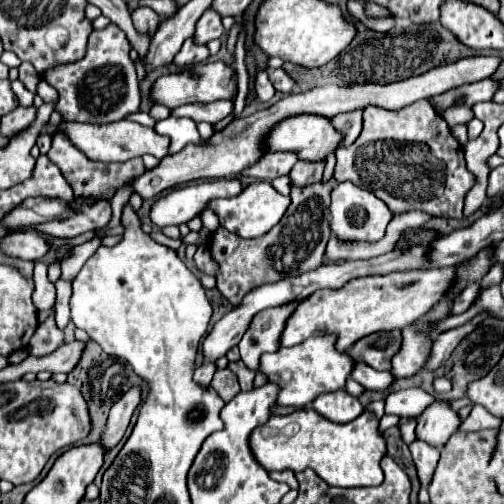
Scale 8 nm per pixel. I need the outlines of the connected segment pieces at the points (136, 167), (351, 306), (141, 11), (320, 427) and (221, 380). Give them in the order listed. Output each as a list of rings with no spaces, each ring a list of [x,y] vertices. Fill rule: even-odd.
[[[57,132],[53,136],[53,146],[51,146],[47,156],[51,158],[51,162],[55,162],[61,168],[65,180],[71,184],[73,192],[77,194],[77,198],[81,198],[85,202],[99,202],[99,200],[111,198],[119,188],[131,184],[135,178],[139,178],[146,171],[145,166],[143,166],[143,160],[140,157],[118,164],[105,164],[89,160],[79,148],[75,148],[75,144],[63,132]]]
[[[433,268],[433,270],[409,270],[391,272],[387,276],[353,278],[337,290],[317,290],[305,298],[291,314],[281,346],[295,346],[311,338],[313,334],[337,334],[337,350],[349,350],[359,338],[379,330],[405,328],[425,316],[455,284],[457,268]]]
[[[139,6],[139,8],[133,10],[133,24],[135,24],[137,30],[141,30],[141,32],[149,30],[149,34],[155,34],[159,22],[161,22],[161,18],[159,18],[151,8]]]
[[[303,408],[289,416],[273,416],[251,434],[251,450],[267,470],[315,470],[329,486],[365,488],[383,482],[381,458],[387,454],[385,436],[379,432],[379,420],[371,412],[347,424],[335,424],[313,408]]]
[[[225,368],[225,370],[217,370],[211,386],[217,390],[217,394],[221,394],[221,398],[225,402],[229,402],[237,392],[239,392],[239,382],[237,382],[237,376]]]

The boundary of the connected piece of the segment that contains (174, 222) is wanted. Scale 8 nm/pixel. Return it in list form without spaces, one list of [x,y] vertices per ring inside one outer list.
[[[221,178],[221,180],[209,180],[209,182],[183,186],[183,188],[171,190],[167,196],[159,198],[151,206],[149,218],[157,228],[181,226],[181,224],[187,224],[191,218],[199,216],[211,200],[233,198],[241,190],[243,190],[243,186],[237,178],[233,178],[233,180]]]

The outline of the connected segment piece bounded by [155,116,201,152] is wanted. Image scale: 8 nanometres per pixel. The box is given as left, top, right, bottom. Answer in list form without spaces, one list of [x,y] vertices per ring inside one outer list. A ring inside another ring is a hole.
[[[169,116],[167,120],[157,122],[155,130],[157,130],[157,134],[163,134],[163,136],[171,138],[171,142],[173,142],[173,150],[171,152],[179,152],[187,144],[195,144],[195,142],[201,140],[199,132],[197,132],[197,126],[195,126],[195,122],[191,118]]]

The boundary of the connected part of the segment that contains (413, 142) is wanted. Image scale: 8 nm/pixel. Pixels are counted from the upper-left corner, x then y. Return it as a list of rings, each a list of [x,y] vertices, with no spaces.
[[[419,100],[397,112],[367,106],[361,136],[351,146],[337,150],[333,178],[337,182],[349,180],[373,192],[393,214],[421,210],[457,220],[463,218],[463,198],[475,182],[467,170],[461,144],[451,136],[447,122],[433,110],[429,100]]]

